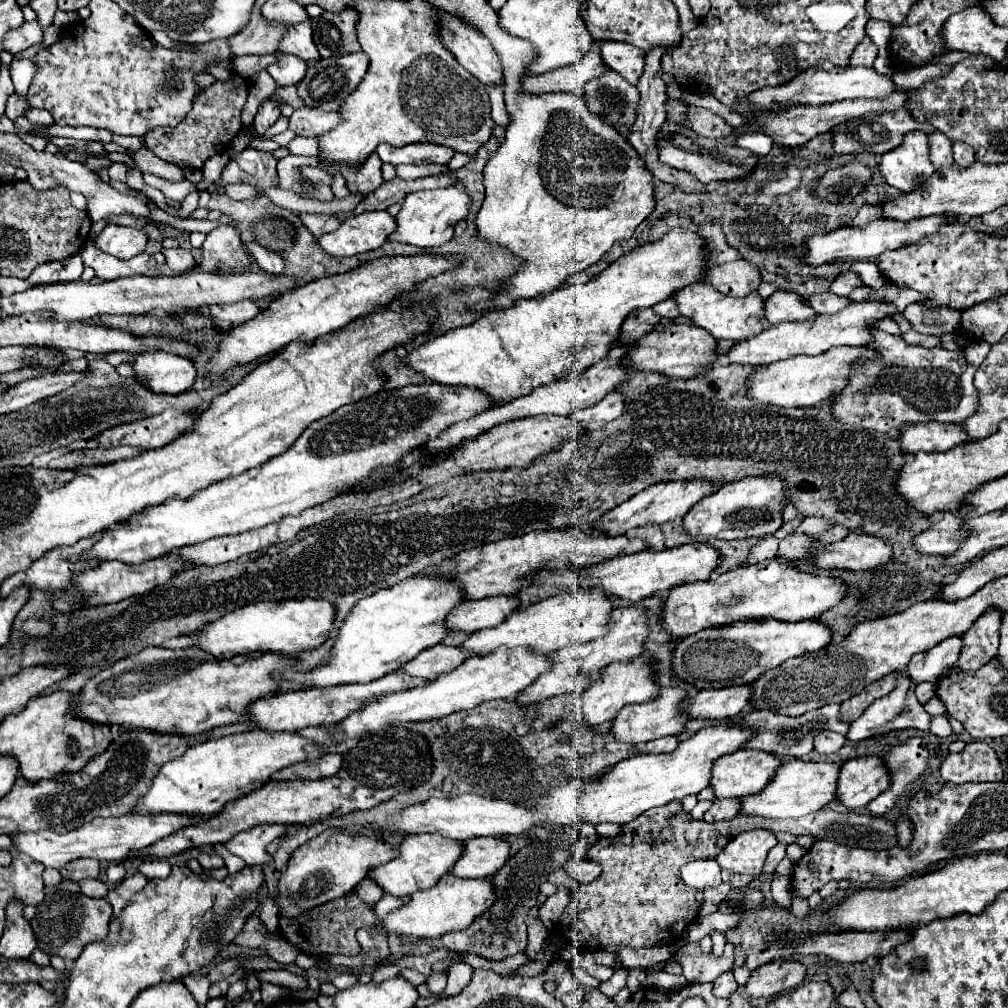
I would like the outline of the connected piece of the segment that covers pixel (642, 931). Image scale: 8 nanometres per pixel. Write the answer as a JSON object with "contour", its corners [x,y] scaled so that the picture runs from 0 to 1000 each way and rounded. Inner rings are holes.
{"contour":[[[674,794],[638,806],[628,815],[618,817],[614,829],[602,833],[606,839],[588,839],[582,845],[582,849],[598,861],[596,869],[586,877],[574,877],[566,883],[566,895],[553,919],[555,927],[563,935],[568,933],[572,938],[586,944],[610,944],[614,937],[626,940],[642,940],[652,937],[666,938],[680,927],[684,917],[688,917],[693,907],[693,895],[689,891],[691,883],[676,875],[674,861],[684,853],[709,851],[709,845],[699,845],[703,841],[703,821],[707,823],[705,833],[711,835],[711,841],[721,839],[725,829],[749,821],[783,827],[805,827],[811,833],[818,831],[818,804],[795,812],[749,813],[751,812],[743,812],[741,808],[731,808],[729,812],[715,815],[689,813],[684,806],[678,804]]]}

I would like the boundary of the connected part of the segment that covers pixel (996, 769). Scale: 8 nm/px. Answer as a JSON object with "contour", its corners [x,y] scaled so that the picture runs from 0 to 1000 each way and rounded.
{"contour":[[[961,736],[953,748],[941,748],[936,758],[936,774],[943,778],[955,776],[993,776],[997,766],[989,746],[977,736]]]}

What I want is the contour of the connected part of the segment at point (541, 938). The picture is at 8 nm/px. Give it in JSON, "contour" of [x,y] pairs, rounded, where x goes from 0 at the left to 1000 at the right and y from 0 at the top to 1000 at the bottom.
{"contour":[[[533,911],[532,916],[524,920],[524,938],[521,940],[521,948],[523,948],[525,954],[533,952],[539,937],[541,937],[541,933],[543,933],[543,923],[537,917],[537,913]]]}

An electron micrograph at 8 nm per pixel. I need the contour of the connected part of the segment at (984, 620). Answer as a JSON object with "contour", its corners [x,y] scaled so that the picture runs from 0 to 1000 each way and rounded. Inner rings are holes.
{"contour":[[[979,605],[973,613],[969,613],[969,617],[955,629],[955,643],[947,665],[969,665],[977,661],[977,657],[985,655],[991,641],[991,621],[991,605]]]}

